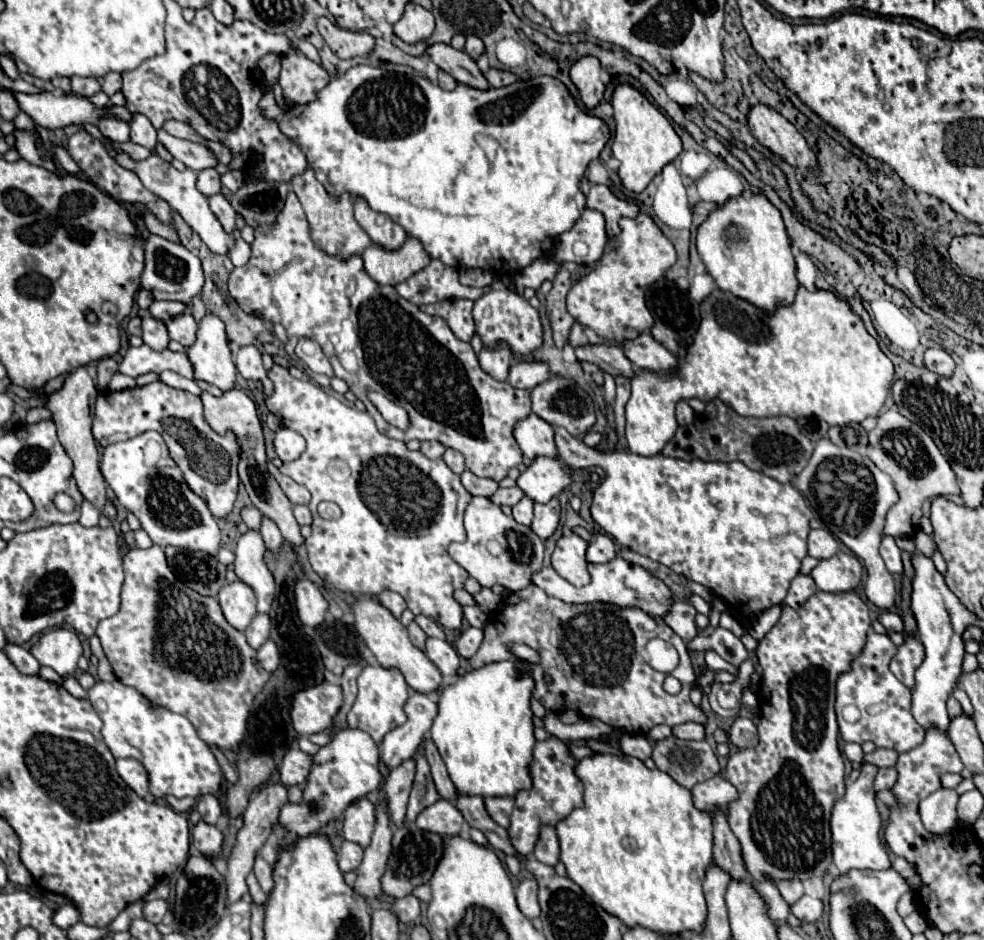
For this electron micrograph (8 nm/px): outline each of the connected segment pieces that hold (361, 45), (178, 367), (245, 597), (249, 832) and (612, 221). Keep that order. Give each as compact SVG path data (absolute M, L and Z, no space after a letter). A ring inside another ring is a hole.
M319 18L317 28L319 28L319 34L323 36L323 40L327 42L327 46L339 58L365 56L365 54L373 52L373 48L375 48L375 38L369 36L367 32L343 30L337 24L329 22L327 18Z
M143 344L139 348L129 348L127 354L123 356L123 362L119 364L119 372L131 378L137 378L149 372L161 374L165 370L173 370L193 380L193 366L189 364L189 358L185 356L185 352L171 352L171 350L155 352L147 344Z
M241 582L225 584L217 596L217 602L223 610L225 620L239 632L243 632L257 614L253 592L249 592L249 588L245 588Z
M269 784L269 786L261 786L261 790L249 802L251 804L243 812L243 828L237 832L237 842L235 842L229 858L227 858L227 874L225 874L225 882L227 882L225 904L227 906L241 900L241 896L247 894L245 878L253 870L253 862L257 858L257 852L267 842L267 838L271 834L271 828L277 822L277 812L281 810L281 804L287 804L289 800L287 800L287 792L285 792L283 784Z
M597 184L597 186L593 186L589 190L589 194L587 194L587 208L599 210L605 216L605 230L607 230L607 236L609 238L613 238L613 236L617 236L617 232L621 232L619 220L623 216L635 218L639 214L639 206L637 204L619 200L603 184Z

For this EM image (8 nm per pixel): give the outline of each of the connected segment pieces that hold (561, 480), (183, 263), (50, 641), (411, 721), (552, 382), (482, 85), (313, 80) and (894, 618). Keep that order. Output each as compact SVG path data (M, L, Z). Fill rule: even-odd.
M543 456L535 458L533 464L517 478L517 486L523 494L539 504L547 504L551 498L559 496L569 482L571 474L565 460L545 460Z
M151 234L145 238L145 270L141 272L141 288L149 290L155 300L177 300L187 304L203 288L201 262L185 246Z
M57 628L41 634L37 644L31 646L31 654L41 666L49 666L65 678L77 672L77 660L83 654L83 648L73 630Z
M415 692L405 704L407 722L393 728L379 744L379 760L389 768L397 768L401 762L415 756L425 732L437 714L437 704L429 696Z
M549 378L547 382L539 384L531 392L531 410L545 420L551 426L563 426L573 436L581 436L589 432L589 428L595 424L595 408L593 398L575 382L569 378Z
M433 44L433 48L427 50L427 56L445 72L449 72L459 84L477 88L477 90L489 90L487 78L481 74L477 64L465 56L465 52L455 50L447 44Z
M297 54L283 58L281 88L285 102L307 104L309 100L313 100L313 92L317 92L317 88L325 88L327 82L327 72L309 58Z
M881 612L879 622L885 626L887 632L903 632L903 620L895 612Z

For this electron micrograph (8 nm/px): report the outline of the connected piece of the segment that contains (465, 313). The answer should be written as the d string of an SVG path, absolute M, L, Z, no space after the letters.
M447 298L429 306L419 306L425 314L431 316L441 316L447 326L451 328L451 332L463 340L469 342L475 334L473 328L473 318L471 318L471 308L473 308L473 300L457 300L457 298Z

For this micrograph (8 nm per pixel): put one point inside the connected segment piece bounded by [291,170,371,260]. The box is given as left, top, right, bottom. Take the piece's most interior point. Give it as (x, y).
(333, 230)

